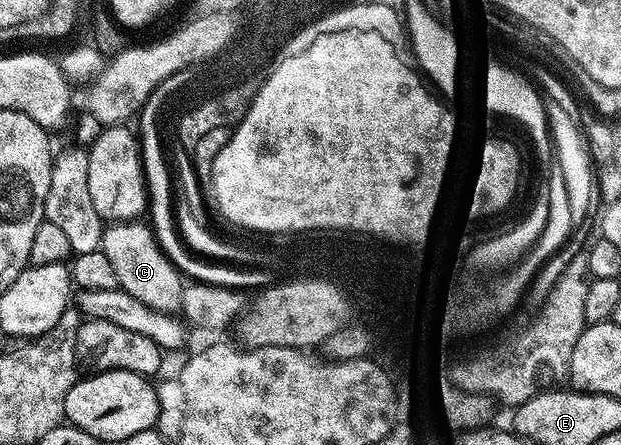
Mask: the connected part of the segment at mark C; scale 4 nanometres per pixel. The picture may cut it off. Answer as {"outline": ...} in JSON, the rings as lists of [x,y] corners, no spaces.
{"outline":[[[141,221],[123,222],[123,257],[121,257],[121,273],[115,273],[117,286],[122,291],[131,293],[135,301],[143,301],[143,305],[151,305],[151,309],[177,313],[182,310],[182,299],[186,284],[177,266],[165,256],[165,250],[157,243],[152,226]]]}

